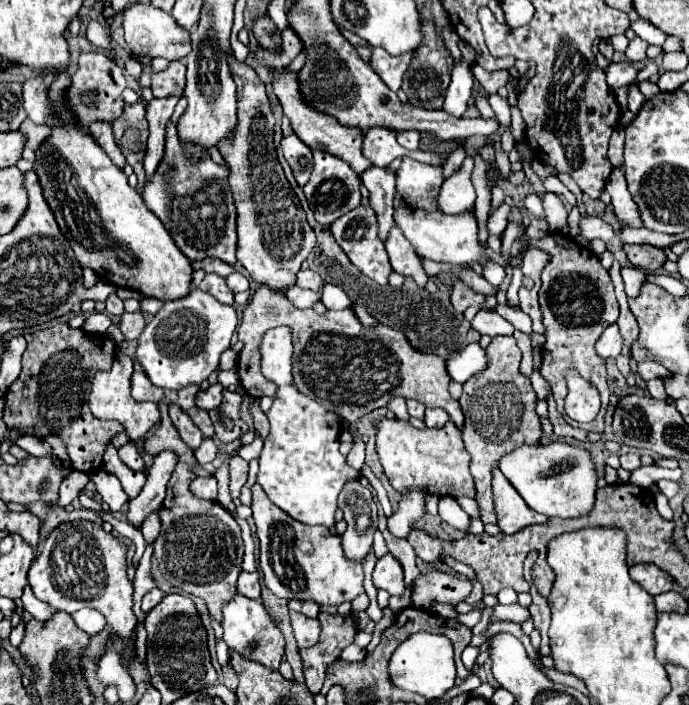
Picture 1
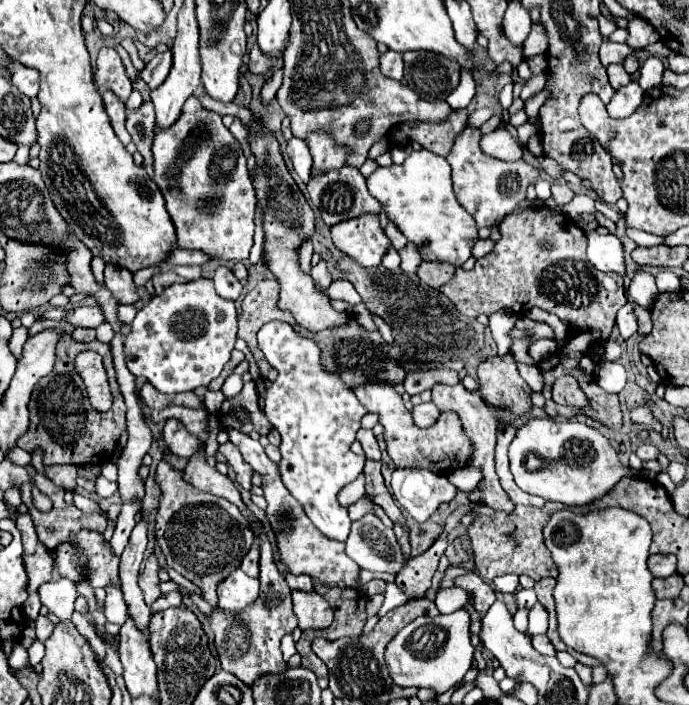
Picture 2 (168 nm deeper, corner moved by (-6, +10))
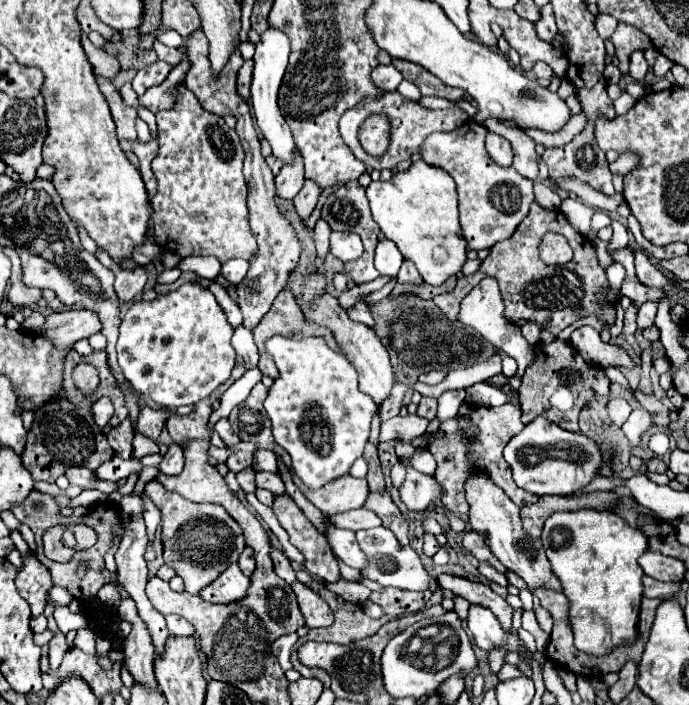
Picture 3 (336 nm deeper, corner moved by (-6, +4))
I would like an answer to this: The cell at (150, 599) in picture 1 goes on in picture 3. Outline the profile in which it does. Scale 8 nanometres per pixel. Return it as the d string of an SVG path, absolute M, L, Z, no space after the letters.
M168 615L166 623L168 623L172 637L192 637L194 635L194 627L186 619L180 619L178 615Z

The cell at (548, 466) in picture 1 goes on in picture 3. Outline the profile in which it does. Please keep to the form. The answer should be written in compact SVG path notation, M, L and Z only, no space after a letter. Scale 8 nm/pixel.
M536 417L508 441L504 459L512 469L516 485L540 497L572 495L586 487L596 477L596 467L600 467L600 451L596 451L596 445L586 435L570 433L544 417Z

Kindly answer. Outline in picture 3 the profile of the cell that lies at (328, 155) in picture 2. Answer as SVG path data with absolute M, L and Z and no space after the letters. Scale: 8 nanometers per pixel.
M310 179L304 183L302 191L300 191L300 193L296 195L296 199L294 199L294 207L296 207L296 213L298 213L300 219L308 219L308 217L310 217L310 213L312 213L314 207L316 207L316 201L318 201L320 193L322 193L322 189L316 187Z

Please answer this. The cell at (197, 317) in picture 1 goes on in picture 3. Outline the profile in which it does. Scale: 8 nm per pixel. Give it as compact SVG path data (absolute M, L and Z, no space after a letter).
M186 283L152 301L138 299L130 305L116 343L118 365L128 383L160 407L196 405L228 381L236 359L230 343L232 333L214 295L204 287Z

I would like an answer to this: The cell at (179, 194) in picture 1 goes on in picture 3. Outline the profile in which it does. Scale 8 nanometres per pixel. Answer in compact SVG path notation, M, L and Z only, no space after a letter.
M184 85L176 91L174 107L156 115L160 151L152 161L152 171L158 179L158 193L150 201L156 241L182 257L214 255L220 263L234 257L248 261L256 253L256 239L248 227L240 139L220 115L202 109L192 91Z

